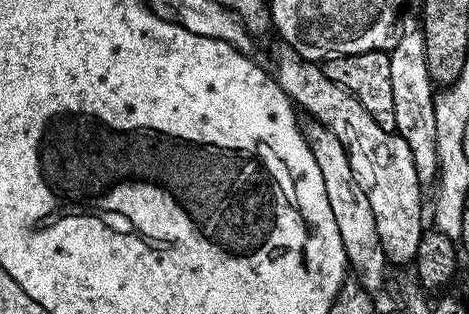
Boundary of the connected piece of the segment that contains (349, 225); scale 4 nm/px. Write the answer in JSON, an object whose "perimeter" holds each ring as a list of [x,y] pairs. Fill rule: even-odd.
{"perimeter":[[[313,119],[308,123],[310,125],[306,124],[303,129],[305,142],[307,147],[311,147],[311,155],[315,155],[315,163],[319,163],[319,171],[323,171],[323,188],[327,190],[327,203],[331,203],[331,212],[335,214],[335,224],[343,239],[348,268],[357,272],[354,273],[356,280],[360,281],[364,289],[377,291],[385,281],[387,258],[379,231],[375,227],[375,211],[371,211],[371,203],[355,179],[355,171],[351,171],[343,143],[339,143],[337,136],[320,121]]]}

